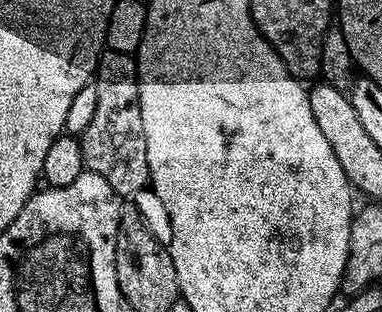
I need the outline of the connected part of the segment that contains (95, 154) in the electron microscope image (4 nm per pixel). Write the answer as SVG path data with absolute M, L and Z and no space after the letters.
M106 51L99 56L98 72L93 82L94 114L90 117L90 126L80 133L82 142L82 163L89 172L104 175L108 183L114 188L119 198L126 199L129 193L138 193L142 188L150 185L150 168L146 154L146 140L140 119L138 106L138 63L131 54Z

